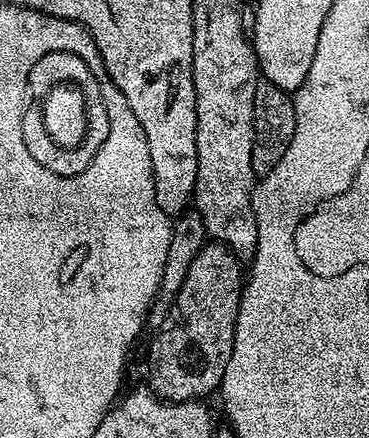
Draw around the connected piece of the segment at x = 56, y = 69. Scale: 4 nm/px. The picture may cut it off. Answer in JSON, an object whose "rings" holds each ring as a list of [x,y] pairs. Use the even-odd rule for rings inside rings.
{"rings":[[[49,52],[41,56],[28,70],[29,94],[32,97],[37,97],[37,100],[44,98],[49,90],[60,82],[72,82],[83,93],[87,112],[86,132],[83,139],[78,145],[73,147],[63,147],[57,144],[49,136],[49,132],[47,132],[47,128],[44,126],[43,116],[36,114],[36,111],[34,114],[33,109],[29,108],[26,109],[23,116],[23,144],[26,145],[27,152],[39,164],[42,164],[43,168],[47,168],[49,172],[53,172],[55,175],[63,176],[64,178],[73,178],[75,175],[81,175],[82,172],[90,167],[91,161],[98,154],[99,148],[107,140],[110,120],[108,119],[107,108],[104,107],[100,81],[90,72],[81,57],[75,56],[71,52]]]}

